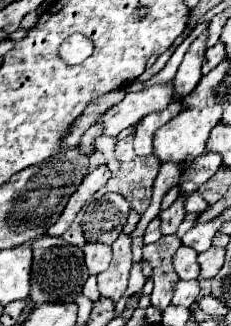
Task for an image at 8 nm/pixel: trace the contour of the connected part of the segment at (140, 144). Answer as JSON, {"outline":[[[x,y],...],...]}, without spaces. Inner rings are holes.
{"outline":[[[171,102],[167,106],[167,110],[159,112],[159,114],[149,114],[147,118],[143,118],[143,122],[137,124],[137,132],[135,132],[135,154],[137,156],[151,154],[153,152],[153,134],[155,134],[155,130],[161,128],[163,124],[167,124],[179,112],[181,112],[181,104]]]}

